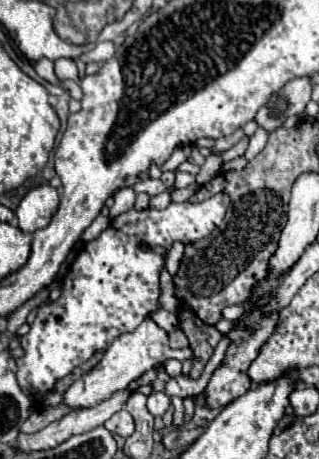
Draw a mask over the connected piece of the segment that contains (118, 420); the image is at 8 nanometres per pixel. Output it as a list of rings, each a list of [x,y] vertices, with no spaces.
[[[120,410],[110,420],[104,422],[104,428],[110,430],[112,434],[118,434],[118,436],[126,438],[126,436],[130,436],[130,432],[134,432],[134,420],[126,410]]]

